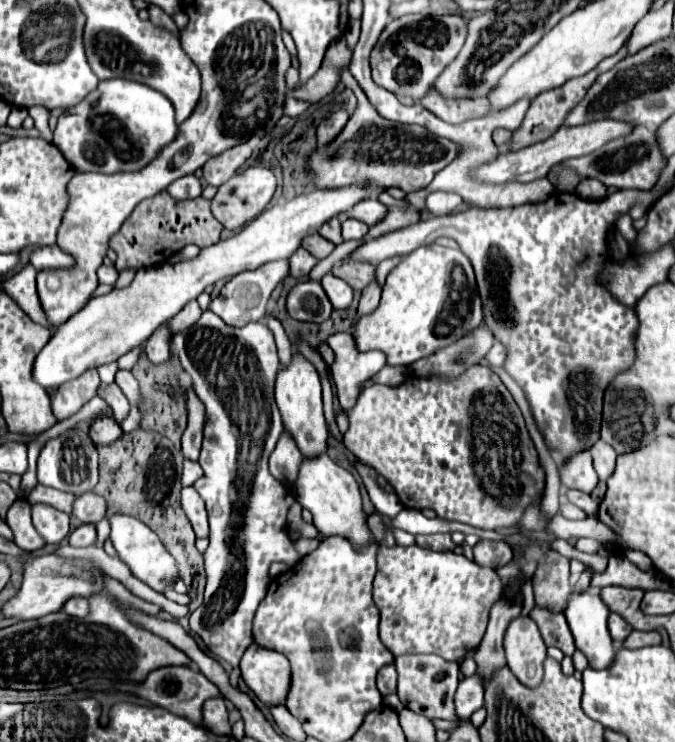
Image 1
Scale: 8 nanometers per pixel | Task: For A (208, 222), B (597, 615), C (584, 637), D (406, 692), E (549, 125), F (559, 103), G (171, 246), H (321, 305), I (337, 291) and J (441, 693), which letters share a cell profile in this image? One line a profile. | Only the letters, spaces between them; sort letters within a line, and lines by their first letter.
A G
B C
D J
E F
H
I

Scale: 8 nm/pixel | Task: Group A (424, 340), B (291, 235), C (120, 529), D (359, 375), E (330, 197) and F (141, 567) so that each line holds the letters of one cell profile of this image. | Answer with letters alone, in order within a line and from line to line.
A
B E
C F
D

